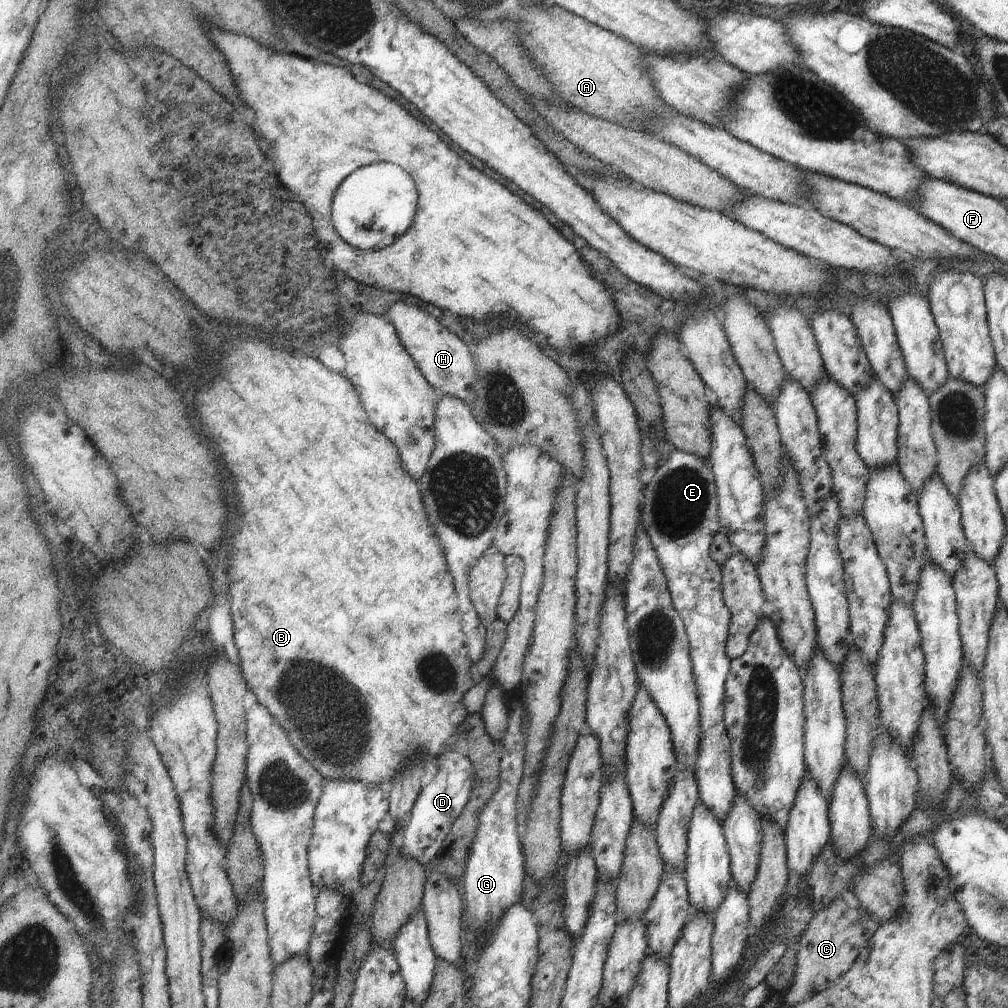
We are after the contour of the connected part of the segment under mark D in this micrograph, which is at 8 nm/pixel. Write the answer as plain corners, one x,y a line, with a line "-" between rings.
457,750
446,751
439,756
436,764
435,776
432,782
422,789
410,820
405,826
401,846
405,856
417,859
423,866
430,863
439,851
443,850
455,820
463,814
475,792
476,766
465,753

